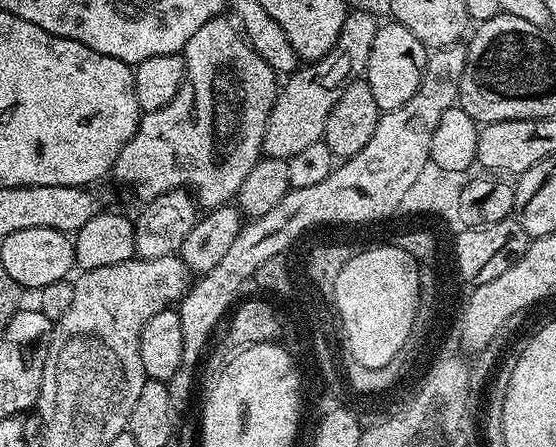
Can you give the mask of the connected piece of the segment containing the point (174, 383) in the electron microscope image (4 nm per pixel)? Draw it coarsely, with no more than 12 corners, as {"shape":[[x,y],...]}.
{"shape":[[463,44],[430,51],[417,92],[321,184],[250,219],[179,299],[194,366],[268,254],[312,222],[387,213],[431,160],[458,103]]}

